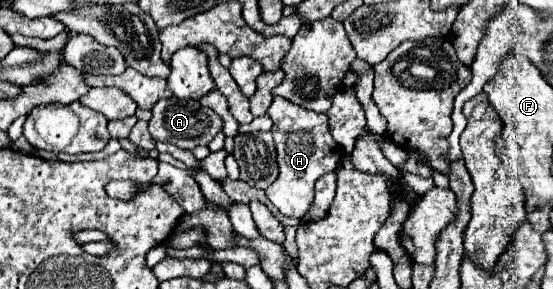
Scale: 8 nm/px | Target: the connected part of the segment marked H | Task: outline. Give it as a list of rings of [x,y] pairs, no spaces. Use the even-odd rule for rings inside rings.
[[[275,97],[267,115],[273,119],[271,131],[277,145],[279,177],[269,185],[269,189],[265,189],[265,193],[269,201],[279,209],[279,213],[301,219],[313,203],[315,181],[321,175],[335,171],[339,161],[343,159],[343,153],[329,131],[329,119],[325,113],[307,111],[303,107],[289,103],[287,99]]]

